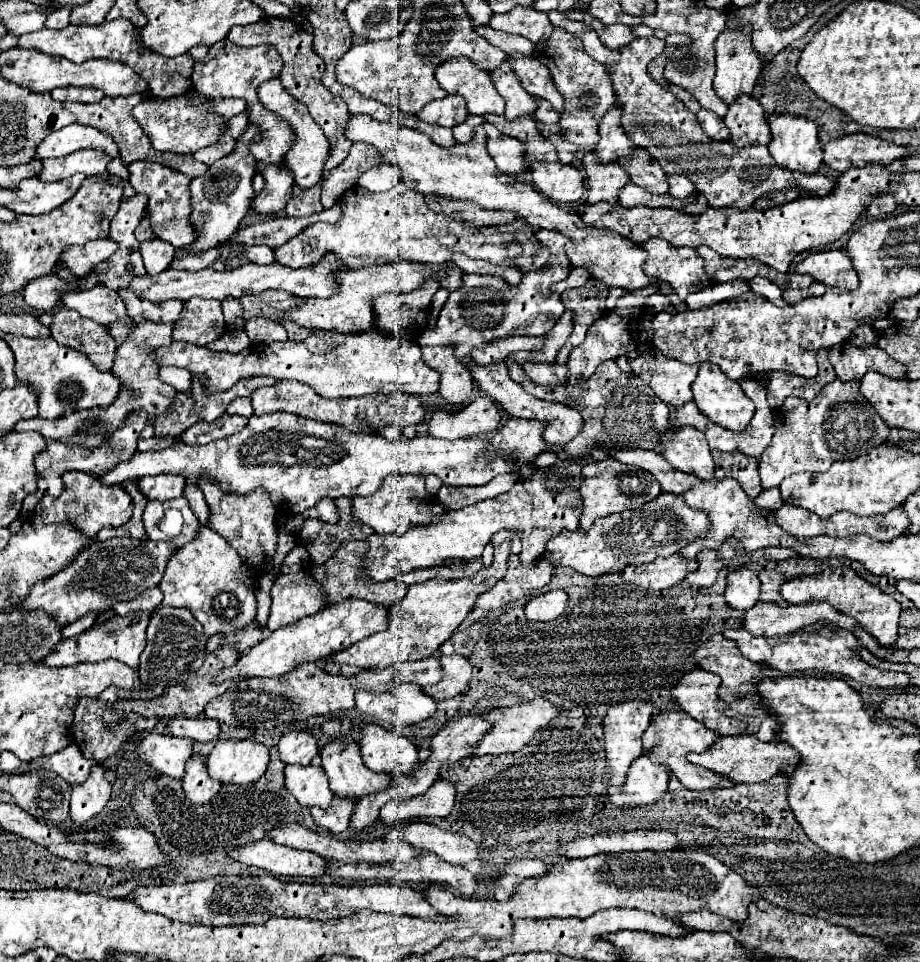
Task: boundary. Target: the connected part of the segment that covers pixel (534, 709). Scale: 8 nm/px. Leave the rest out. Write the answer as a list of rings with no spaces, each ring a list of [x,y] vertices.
[[[534,699],[528,703],[520,703],[506,709],[494,709],[482,713],[482,717],[492,725],[490,731],[478,741],[478,745],[472,749],[472,755],[500,755],[508,751],[519,751],[532,740],[532,735],[538,733],[544,725],[548,725],[560,711],[554,711],[554,705],[544,699]]]

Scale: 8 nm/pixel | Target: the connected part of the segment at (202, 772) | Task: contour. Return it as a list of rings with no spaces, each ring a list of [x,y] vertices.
[[[192,755],[192,759],[186,763],[186,773],[182,777],[186,799],[194,805],[208,803],[220,789],[222,783],[212,779],[206,769],[206,757],[204,755]]]

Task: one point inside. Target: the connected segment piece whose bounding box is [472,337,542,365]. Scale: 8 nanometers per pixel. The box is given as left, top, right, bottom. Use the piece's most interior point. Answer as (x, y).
(500, 349)

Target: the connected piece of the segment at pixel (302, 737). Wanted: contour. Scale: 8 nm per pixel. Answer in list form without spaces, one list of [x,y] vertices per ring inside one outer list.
[[[288,731],[282,735],[278,743],[278,755],[284,763],[308,765],[312,757],[318,753],[316,737],[308,731]]]

